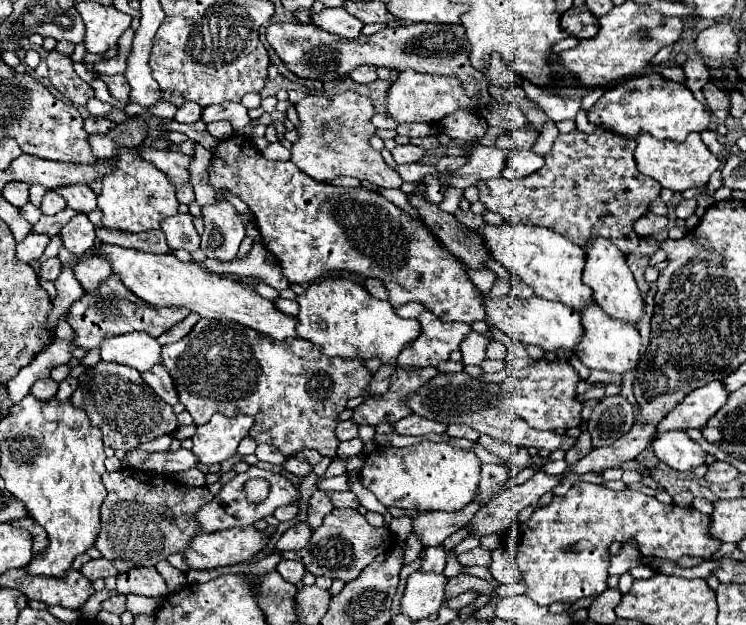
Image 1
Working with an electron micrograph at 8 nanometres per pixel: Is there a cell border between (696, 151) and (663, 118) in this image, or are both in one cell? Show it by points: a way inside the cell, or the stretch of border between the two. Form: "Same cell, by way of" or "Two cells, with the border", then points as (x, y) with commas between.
Two cells, with the border (635, 138), (641, 132), (644, 132), (650, 133), (656, 139), (673, 139), (674, 141), (682, 142), (686, 140), (690, 133), (701, 133)

